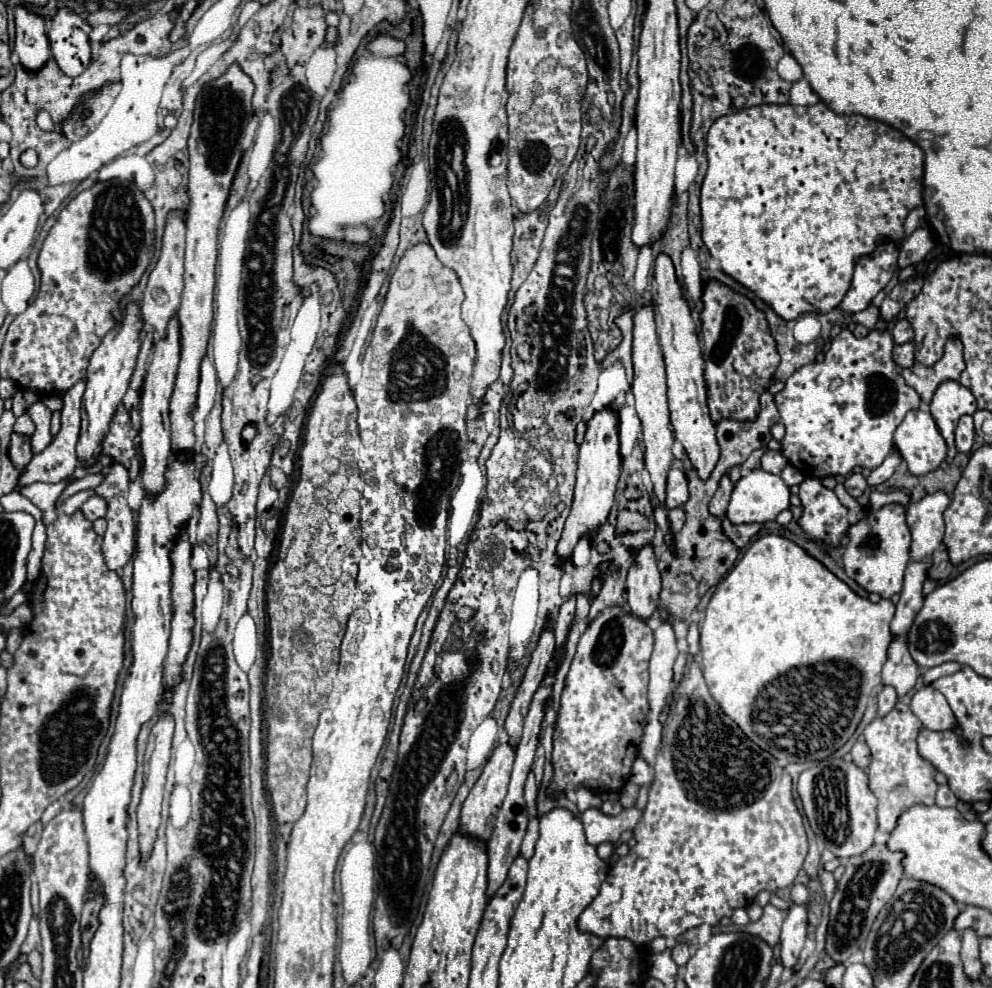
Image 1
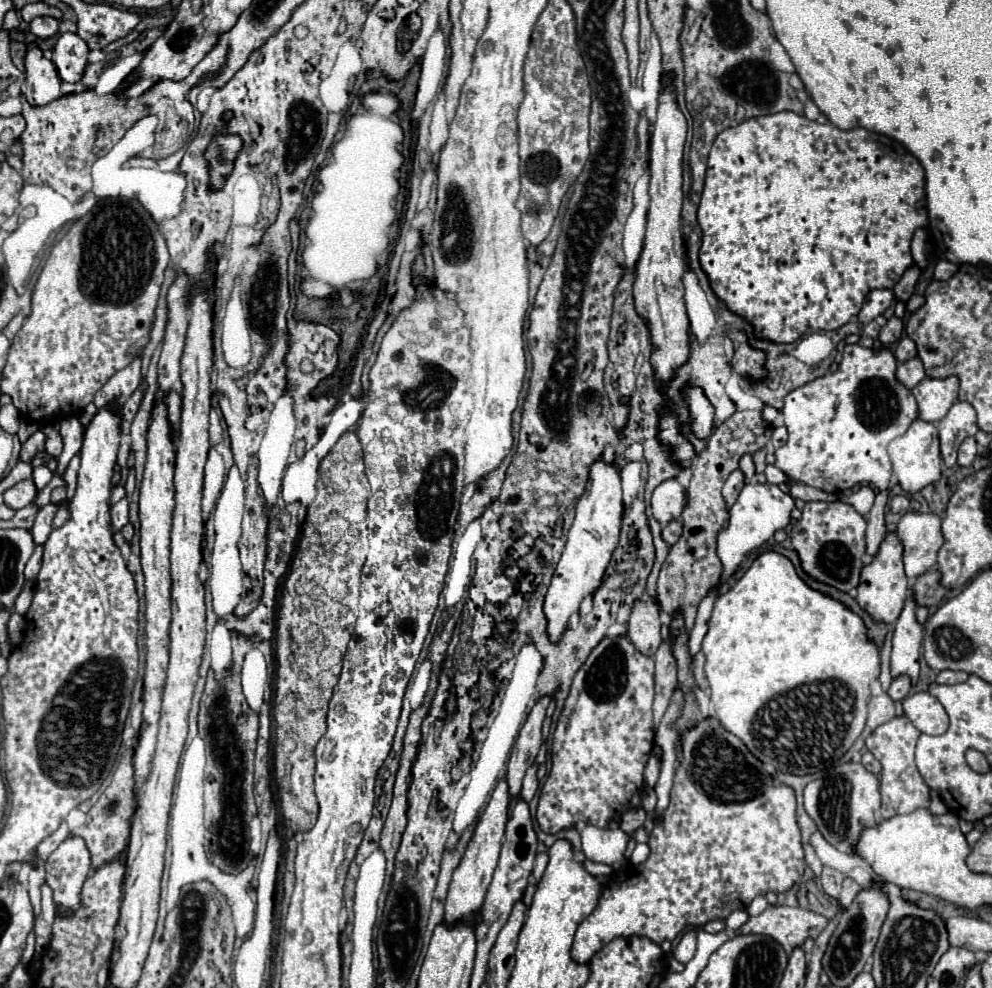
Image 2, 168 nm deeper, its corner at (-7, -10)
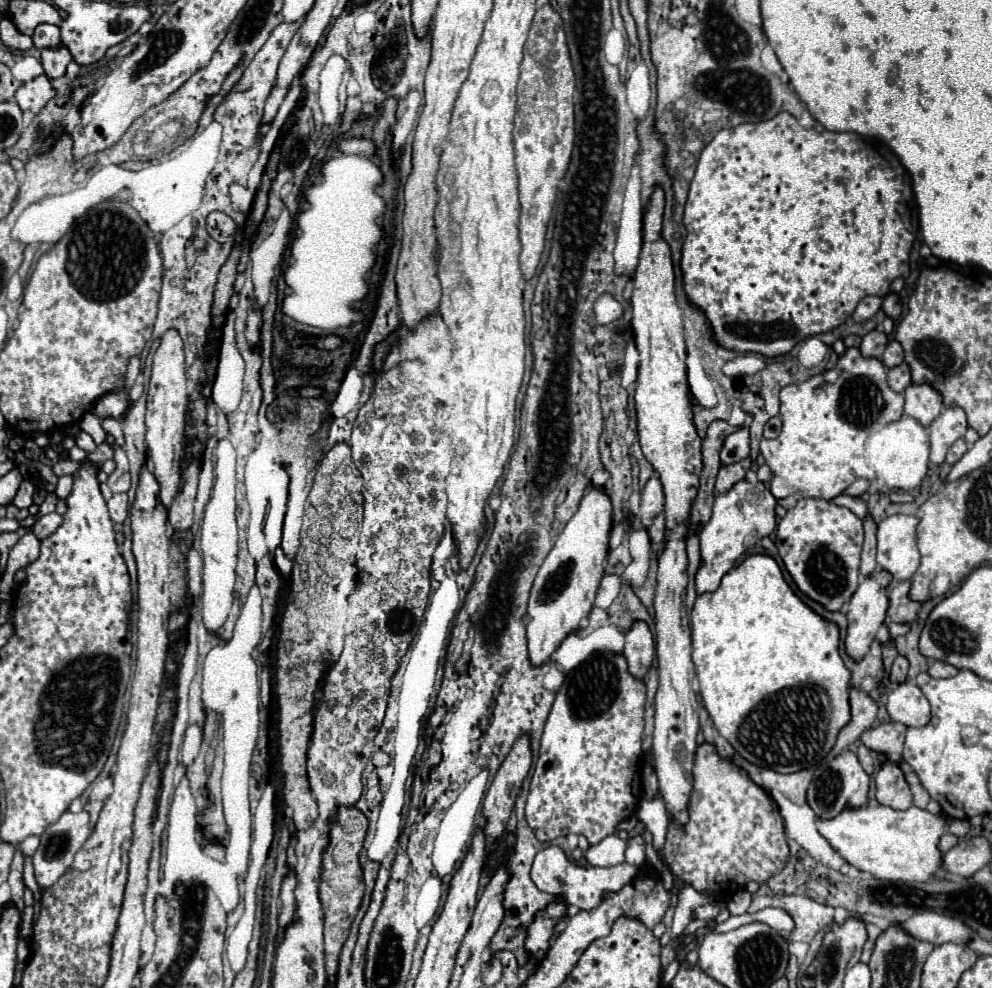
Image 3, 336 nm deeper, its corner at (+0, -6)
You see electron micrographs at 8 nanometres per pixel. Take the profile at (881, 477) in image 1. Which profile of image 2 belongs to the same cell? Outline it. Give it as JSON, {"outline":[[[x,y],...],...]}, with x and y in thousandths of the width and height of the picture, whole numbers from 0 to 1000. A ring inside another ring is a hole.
{"outline":[[[895,495],[883,499],[883,507],[879,517],[875,519],[875,535],[873,535],[873,560],[881,562],[885,558],[887,548],[893,541],[893,531],[891,531],[891,513],[895,509]]]}

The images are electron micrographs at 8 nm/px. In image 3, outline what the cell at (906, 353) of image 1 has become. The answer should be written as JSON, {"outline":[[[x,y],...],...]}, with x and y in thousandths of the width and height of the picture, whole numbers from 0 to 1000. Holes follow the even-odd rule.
{"outline":[[[908,367],[900,373],[896,373],[894,378],[894,386],[896,386],[896,392],[904,398],[910,398],[916,390],[918,390],[918,378],[916,378],[916,371],[914,367]]]}

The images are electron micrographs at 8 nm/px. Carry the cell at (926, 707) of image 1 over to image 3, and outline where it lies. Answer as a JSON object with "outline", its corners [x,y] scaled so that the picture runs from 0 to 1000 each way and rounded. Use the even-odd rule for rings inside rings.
{"outline":[[[908,691],[894,701],[894,722],[898,730],[914,736],[932,736],[939,728],[939,716],[922,691]]]}

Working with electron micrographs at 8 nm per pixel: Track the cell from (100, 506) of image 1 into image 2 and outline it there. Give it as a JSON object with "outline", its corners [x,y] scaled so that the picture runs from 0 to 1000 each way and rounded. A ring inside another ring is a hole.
{"outline":[[[125,503],[111,515],[111,533],[113,537],[121,537],[127,529],[129,529],[129,505]]]}

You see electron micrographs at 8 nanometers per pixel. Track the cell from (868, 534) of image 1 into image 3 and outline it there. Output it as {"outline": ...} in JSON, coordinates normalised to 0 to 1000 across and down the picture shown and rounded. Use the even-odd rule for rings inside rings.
{"outline":[[[894,578],[880,580],[880,582],[876,582],[876,584],[870,586],[870,590],[862,598],[860,606],[856,608],[852,659],[854,659],[854,663],[858,667],[862,667],[862,671],[866,671],[866,667],[870,667],[870,663],[876,659],[876,653],[880,651],[886,635],[892,629],[892,618],[894,618],[894,612],[896,612],[896,606],[894,606],[894,592],[896,592],[896,588],[898,588],[898,582]]]}

